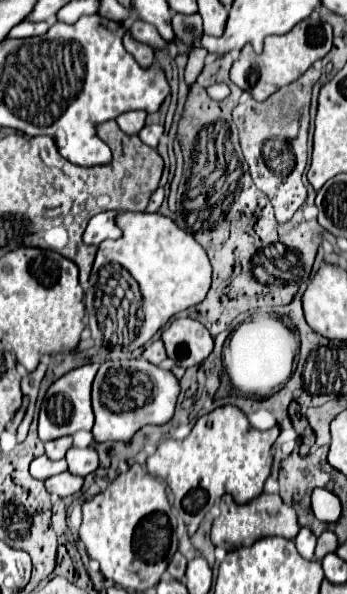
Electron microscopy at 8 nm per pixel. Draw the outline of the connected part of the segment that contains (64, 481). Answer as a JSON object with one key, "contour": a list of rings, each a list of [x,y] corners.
{"contour":[[[65,470],[61,474],[55,474],[55,476],[51,476],[51,478],[45,480],[47,492],[53,494],[53,496],[59,496],[59,498],[77,494],[81,490],[81,486],[83,486],[83,478],[71,474],[69,470]]]}

